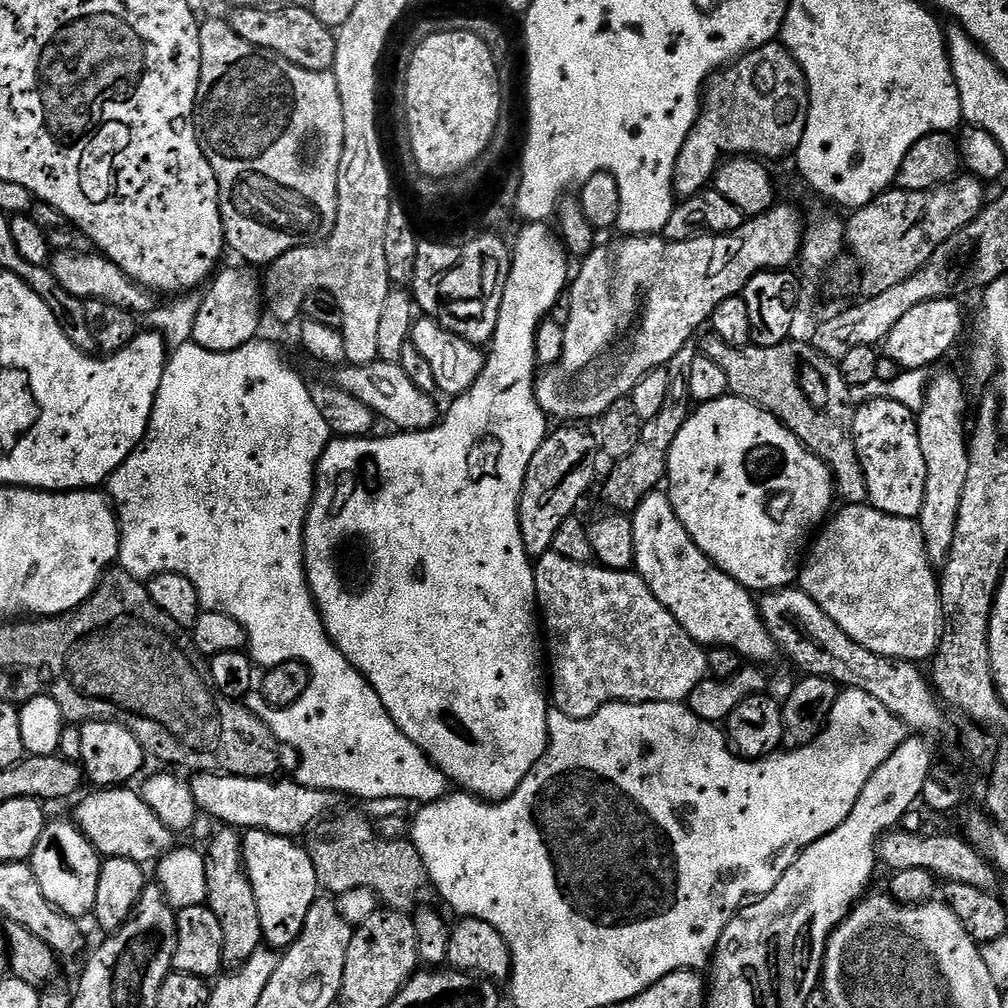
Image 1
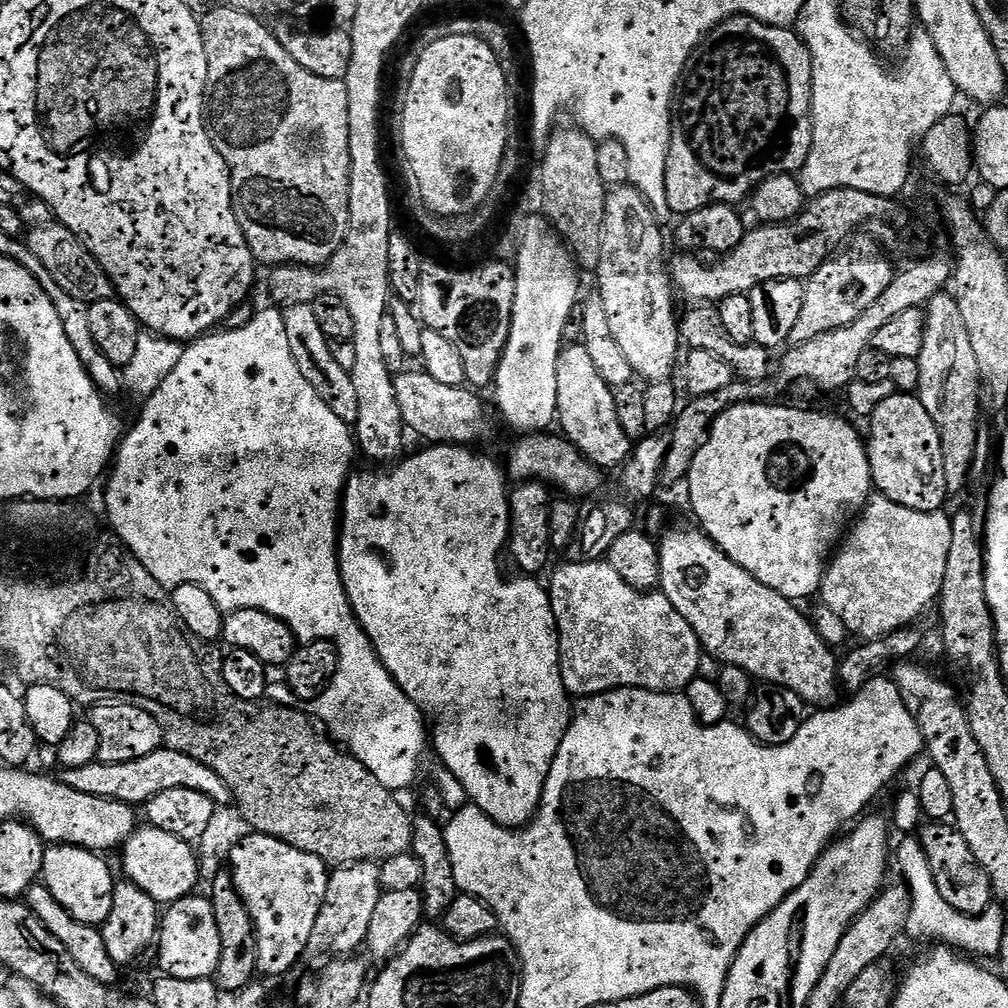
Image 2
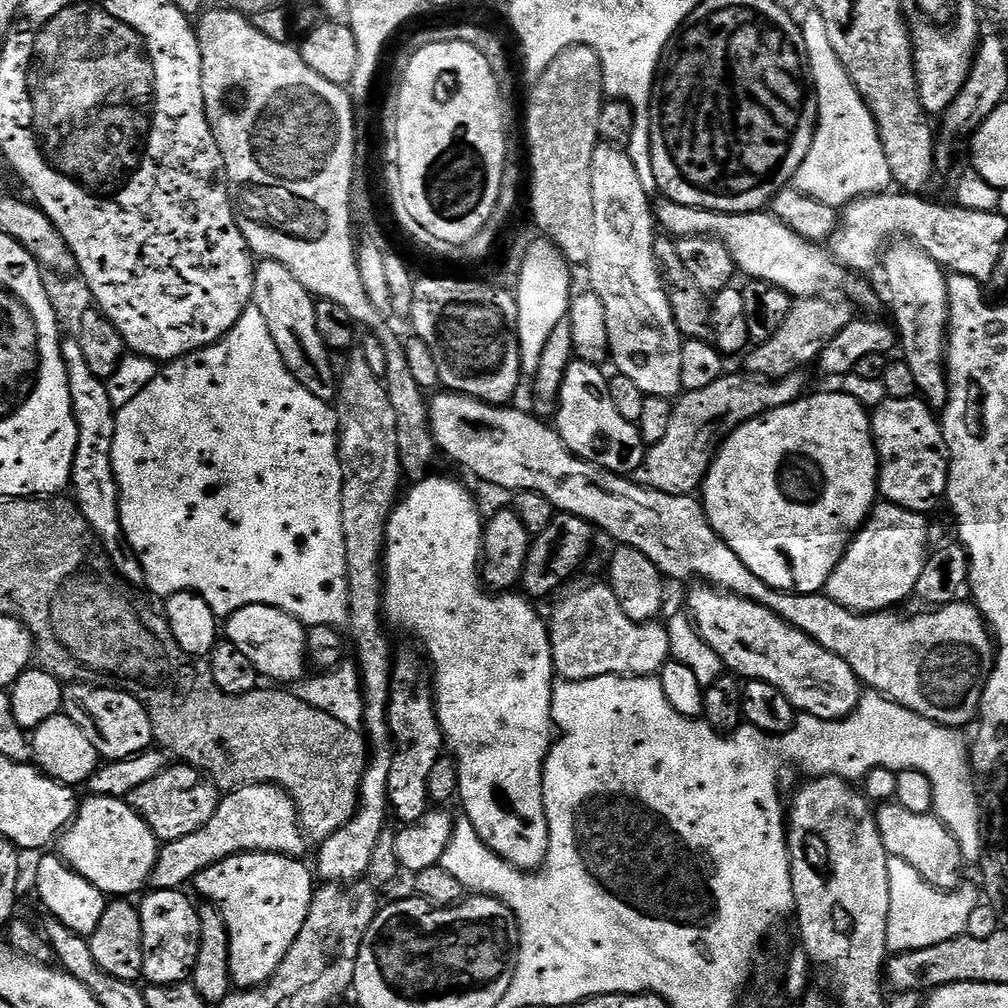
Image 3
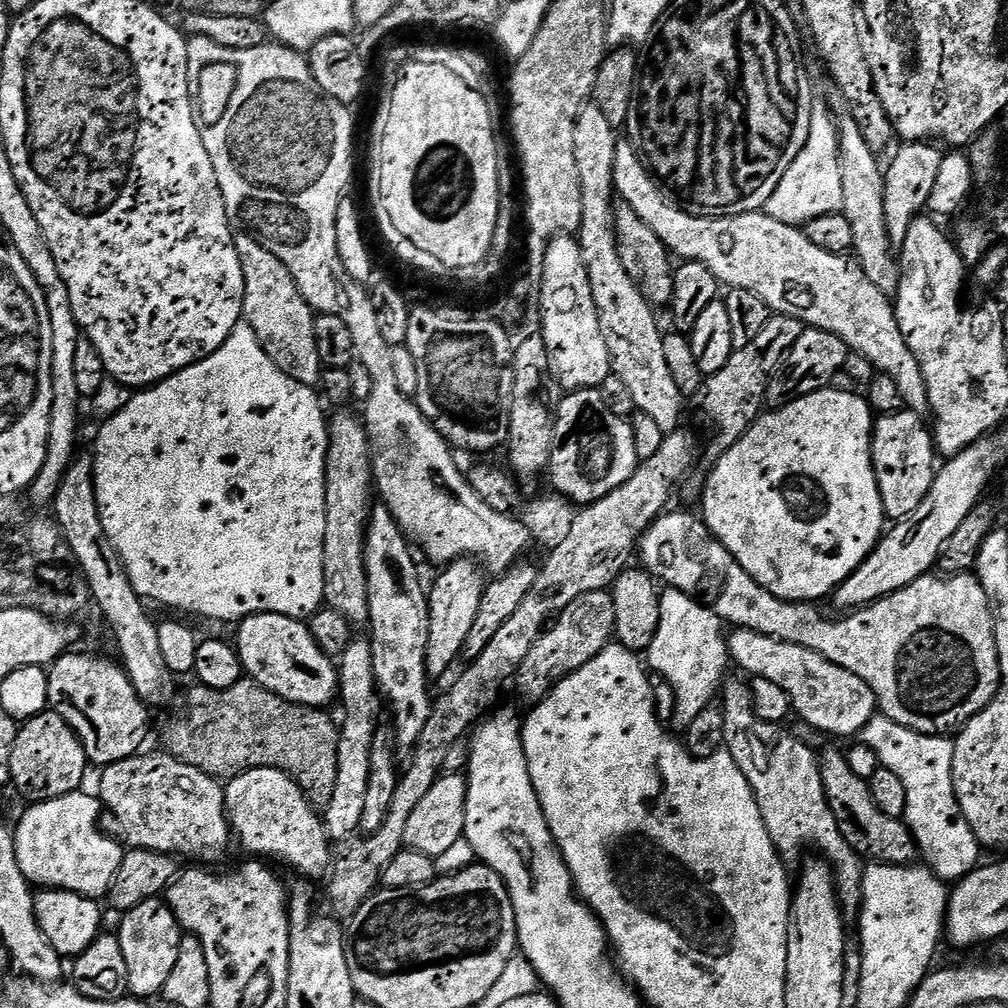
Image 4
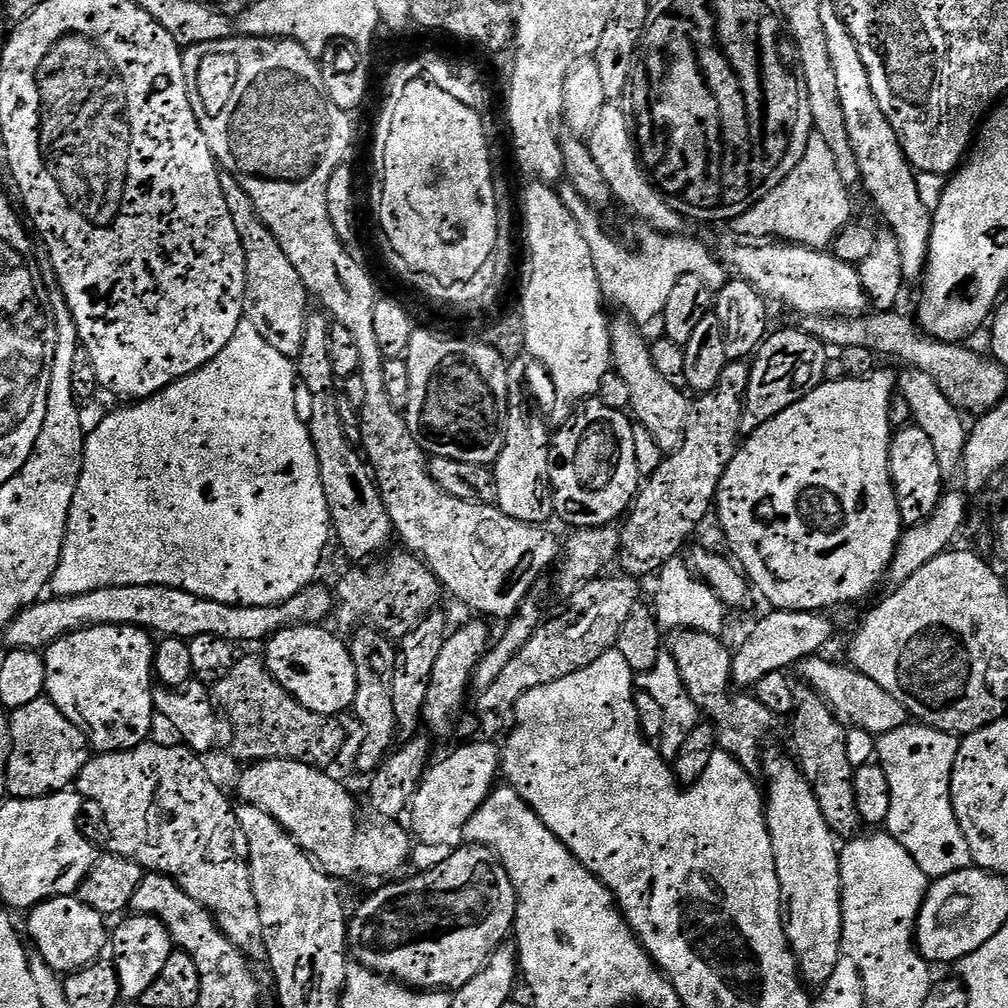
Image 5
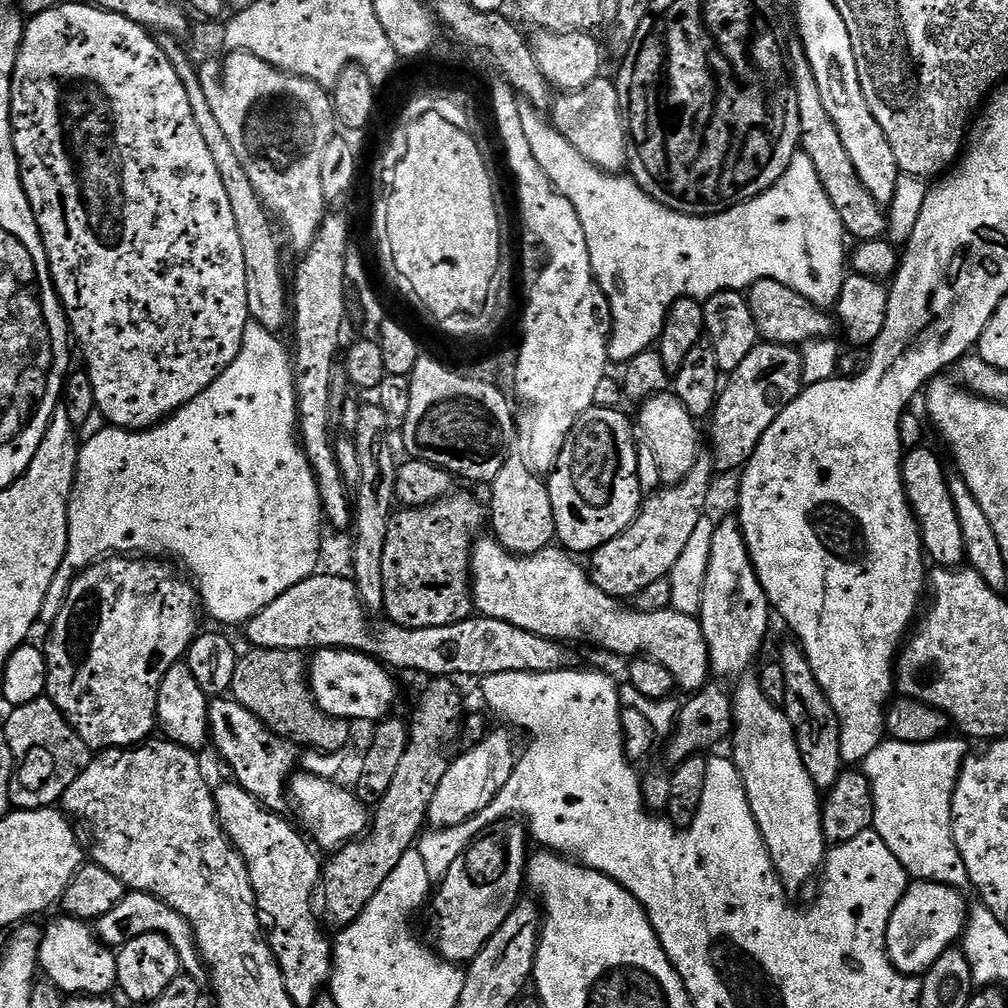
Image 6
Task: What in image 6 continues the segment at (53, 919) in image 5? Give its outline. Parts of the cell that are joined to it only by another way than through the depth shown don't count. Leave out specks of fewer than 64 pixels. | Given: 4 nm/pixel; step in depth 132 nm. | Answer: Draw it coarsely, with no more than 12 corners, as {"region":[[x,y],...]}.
{"region":[[91,923],[42,928],[40,968],[69,997],[107,997],[117,953]]}

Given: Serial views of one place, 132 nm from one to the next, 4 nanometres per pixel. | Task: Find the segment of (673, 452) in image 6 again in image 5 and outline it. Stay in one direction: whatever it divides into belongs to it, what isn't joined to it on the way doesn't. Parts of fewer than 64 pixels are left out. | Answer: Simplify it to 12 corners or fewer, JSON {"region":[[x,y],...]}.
{"region":[[613,319],[612,368],[631,415],[671,454],[684,441],[689,397],[670,386],[643,331]]}

